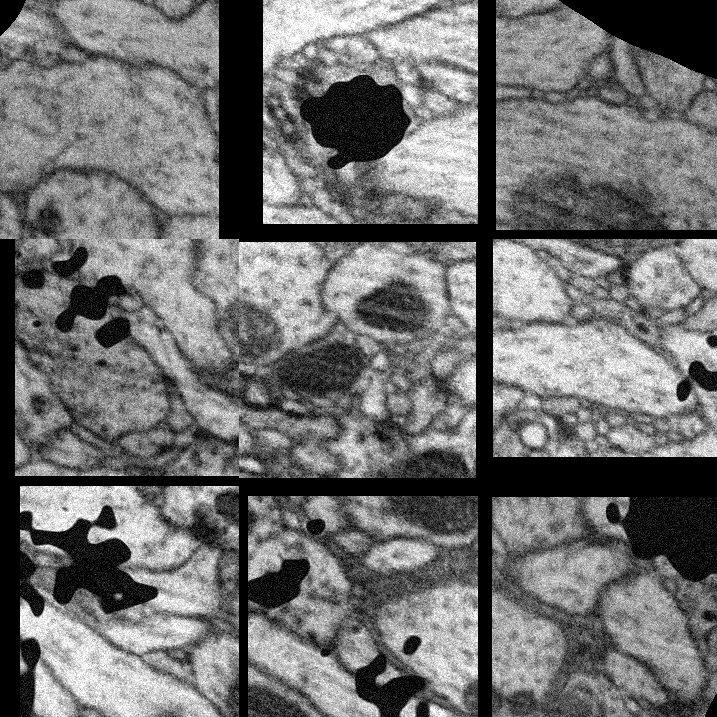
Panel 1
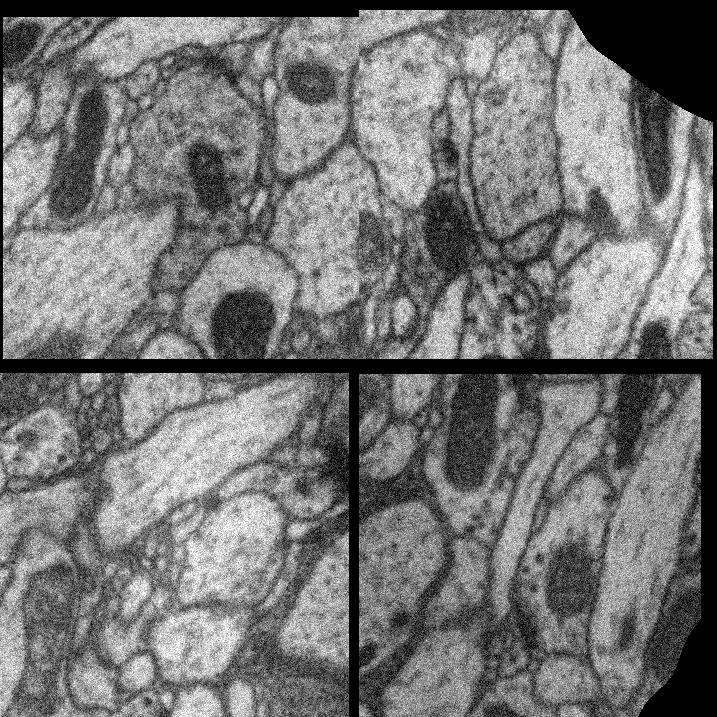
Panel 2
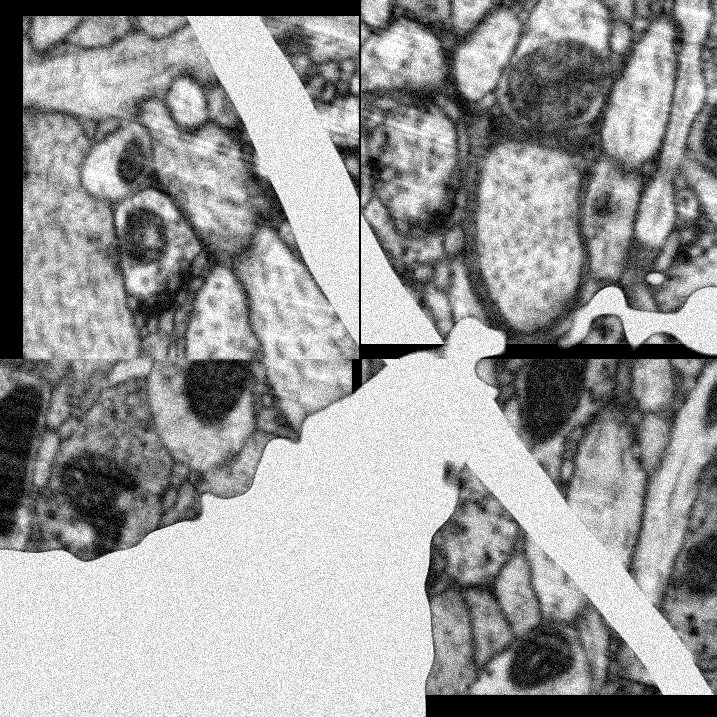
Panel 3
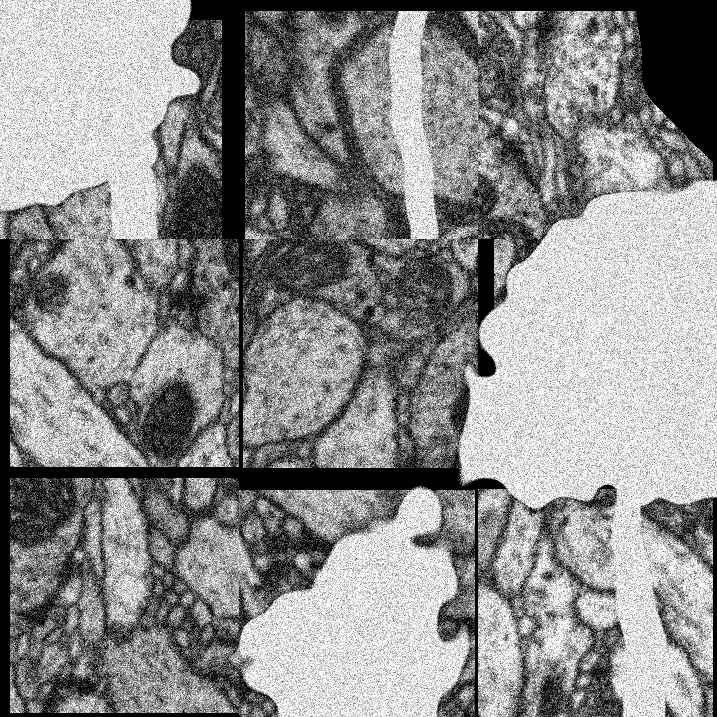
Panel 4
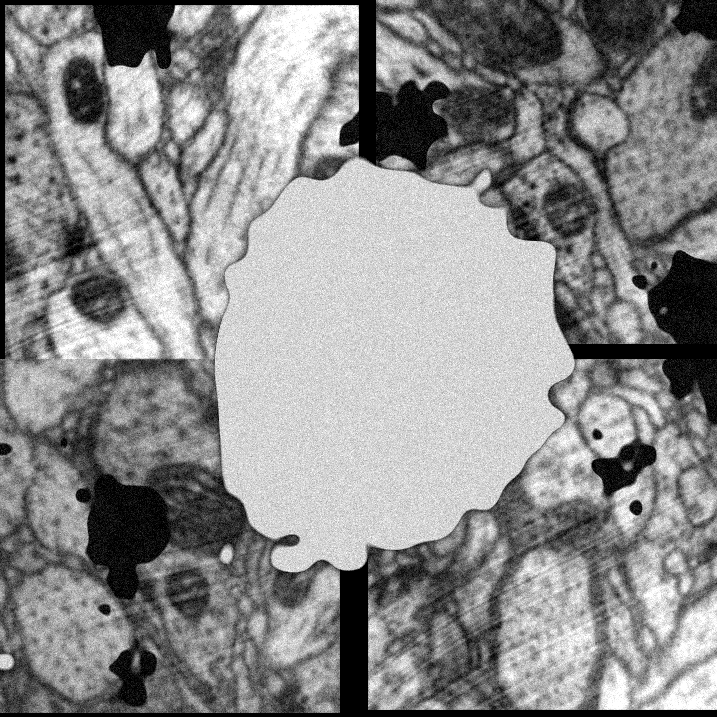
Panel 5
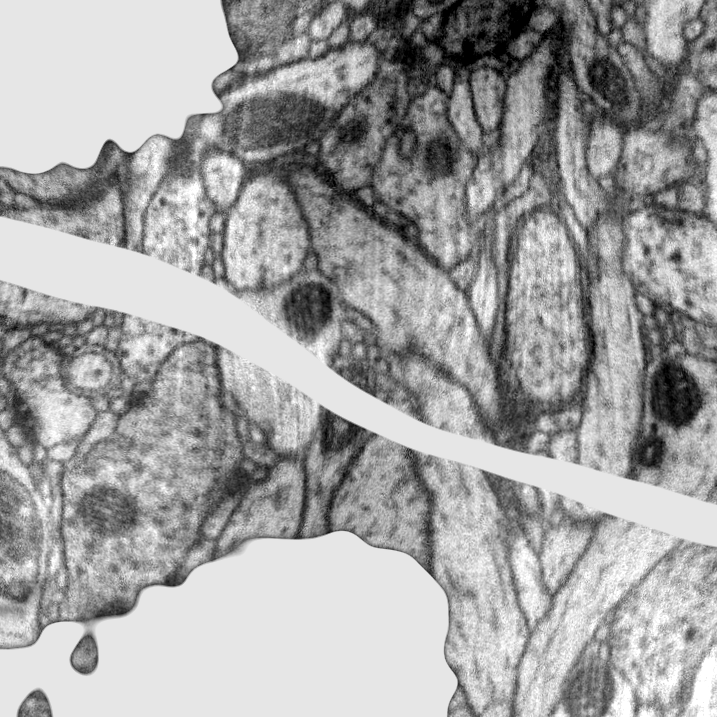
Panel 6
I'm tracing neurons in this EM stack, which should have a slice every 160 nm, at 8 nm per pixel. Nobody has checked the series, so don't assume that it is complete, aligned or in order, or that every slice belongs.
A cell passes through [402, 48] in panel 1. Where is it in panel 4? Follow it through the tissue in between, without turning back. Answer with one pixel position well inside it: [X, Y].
[236, 571]

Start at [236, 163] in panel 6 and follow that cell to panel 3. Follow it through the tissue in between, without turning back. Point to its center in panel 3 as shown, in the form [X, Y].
[187, 101]

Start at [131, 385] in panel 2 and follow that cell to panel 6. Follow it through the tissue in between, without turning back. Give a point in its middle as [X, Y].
[263, 239]

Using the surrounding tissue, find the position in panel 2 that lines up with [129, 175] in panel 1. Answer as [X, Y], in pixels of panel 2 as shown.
[362, 69]

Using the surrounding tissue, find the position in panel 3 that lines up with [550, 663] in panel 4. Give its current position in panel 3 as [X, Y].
[549, 403]

